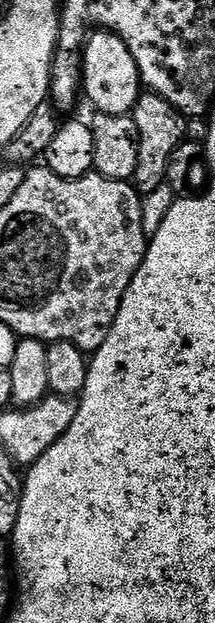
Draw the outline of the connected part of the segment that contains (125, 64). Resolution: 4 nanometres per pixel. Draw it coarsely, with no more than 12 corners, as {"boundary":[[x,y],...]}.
{"boundary":[[114,32],[89,33],[84,96],[95,109],[128,116],[144,76]]}

